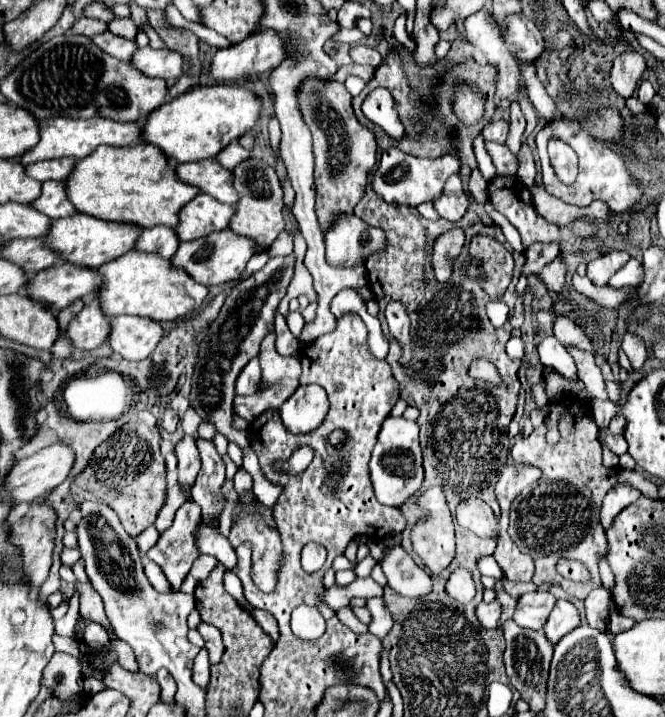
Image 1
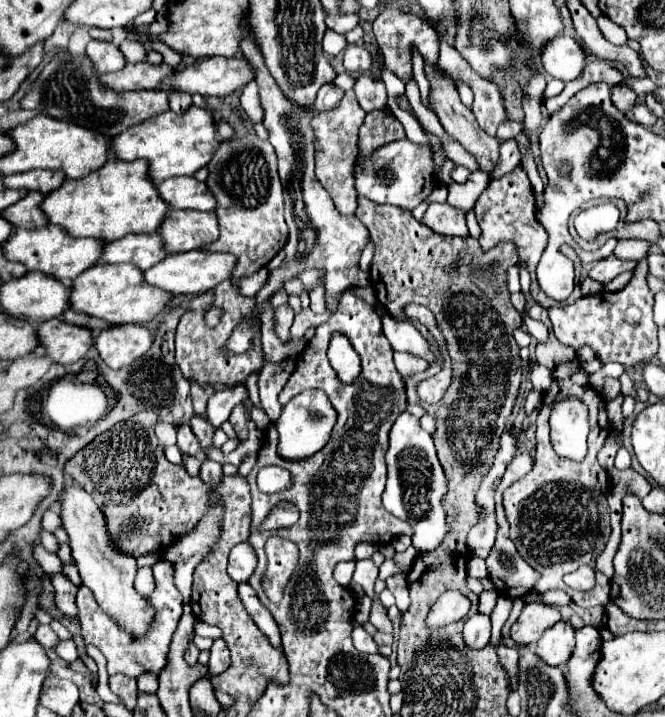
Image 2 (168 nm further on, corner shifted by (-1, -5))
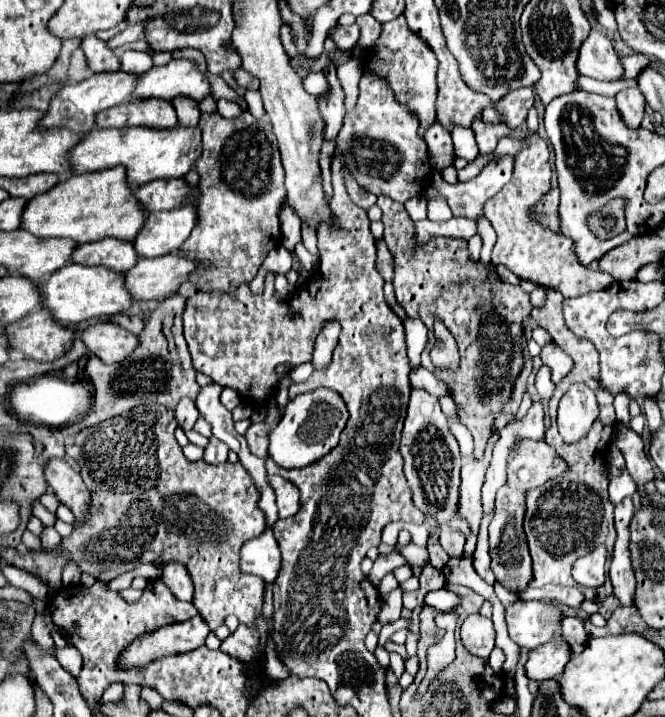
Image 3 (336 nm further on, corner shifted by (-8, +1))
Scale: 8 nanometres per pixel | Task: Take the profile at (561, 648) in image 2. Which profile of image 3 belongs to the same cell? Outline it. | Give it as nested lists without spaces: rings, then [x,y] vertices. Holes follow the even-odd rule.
[[[556,634],[548,644],[528,652],[528,662],[524,664],[526,678],[536,682],[558,678],[570,656],[572,652],[568,650],[568,646],[564,646],[564,642],[560,642],[560,636]]]

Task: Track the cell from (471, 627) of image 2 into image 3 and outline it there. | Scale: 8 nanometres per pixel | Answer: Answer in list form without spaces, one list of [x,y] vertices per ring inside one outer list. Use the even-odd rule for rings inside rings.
[[[480,614],[468,616],[462,624],[460,636],[462,636],[462,644],[466,646],[466,650],[470,654],[488,660],[488,656],[494,648],[494,638],[496,638],[494,624],[490,618],[484,618]]]

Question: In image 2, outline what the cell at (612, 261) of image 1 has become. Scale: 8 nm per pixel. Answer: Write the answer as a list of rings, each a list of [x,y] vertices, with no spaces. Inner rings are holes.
[[[607,256],[607,258],[603,258],[603,260],[599,260],[599,262],[593,264],[589,276],[591,276],[595,282],[599,282],[599,284],[607,284],[607,282],[611,282],[613,278],[617,278],[621,272],[635,270],[635,266],[637,266],[635,262],[625,262],[625,260],[619,260],[619,258],[615,258],[615,256]]]

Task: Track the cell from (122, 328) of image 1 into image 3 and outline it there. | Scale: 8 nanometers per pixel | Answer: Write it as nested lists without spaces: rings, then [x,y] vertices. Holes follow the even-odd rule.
[[[98,320],[90,324],[86,330],[80,332],[80,340],[92,354],[96,354],[106,364],[124,360],[138,346],[136,334],[124,330],[122,326],[110,320]]]

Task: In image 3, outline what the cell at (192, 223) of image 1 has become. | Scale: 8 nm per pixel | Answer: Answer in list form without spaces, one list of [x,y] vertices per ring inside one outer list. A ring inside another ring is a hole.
[[[174,208],[150,214],[134,238],[134,250],[142,258],[156,258],[178,250],[196,224],[196,208]]]

